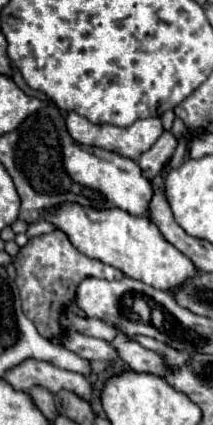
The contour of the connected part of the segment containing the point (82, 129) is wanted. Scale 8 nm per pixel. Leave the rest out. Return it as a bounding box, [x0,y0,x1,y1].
[66,112,164,160]

